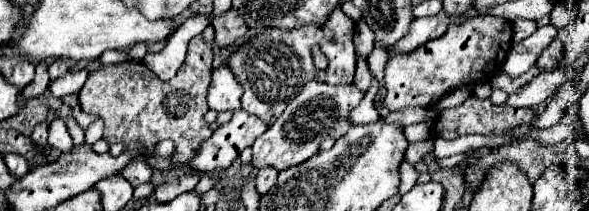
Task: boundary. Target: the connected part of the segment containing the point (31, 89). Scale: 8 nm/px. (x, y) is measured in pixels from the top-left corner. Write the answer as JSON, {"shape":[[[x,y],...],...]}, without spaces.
{"shape":[[[41,61],[41,63],[37,63],[37,71],[35,71],[33,81],[31,81],[23,91],[21,91],[21,97],[23,97],[23,99],[35,99],[35,97],[39,97],[41,93],[45,93],[47,85],[49,85],[47,63]]]}

